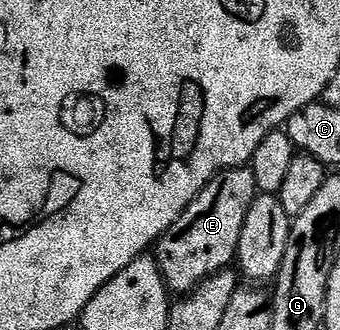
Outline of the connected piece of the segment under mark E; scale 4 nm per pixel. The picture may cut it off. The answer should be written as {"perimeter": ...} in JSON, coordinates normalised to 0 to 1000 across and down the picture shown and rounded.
{"perimeter":[[[732,506],[659,512],[621,539],[609,567],[597,567],[597,579],[585,579],[550,639],[538,639],[538,652],[526,652],[515,676],[503,676],[503,688],[462,727],[456,745],[456,788],[500,891],[556,888],[597,845],[647,827],[653,815],[676,812],[694,794],[703,712],[715,712],[715,664],[726,664],[726,639],[738,639],[738,615],[759,594],[750,530]]]}

